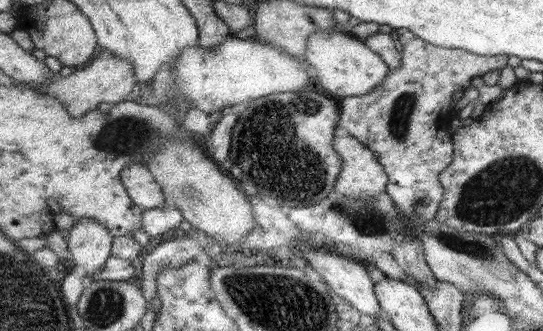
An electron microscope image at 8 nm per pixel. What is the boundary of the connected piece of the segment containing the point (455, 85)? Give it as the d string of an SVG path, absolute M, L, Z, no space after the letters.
M406 29L397 30L397 36L402 48L398 69L389 69L387 75L371 92L358 97L341 98L341 116L337 123L346 129L349 136L362 142L375 154L376 161L379 161L387 173L385 192L391 197L402 219L410 227L416 227L422 221L434 220L445 192L439 180L439 173L451 163L454 156L454 145L450 143L450 137L444 135L450 119L453 118L450 111L452 105L450 95L454 91L462 91L462 87L470 86L470 80L474 77L481 77L483 73L502 69L506 66L507 56L481 56L468 53L463 49L436 47Z

